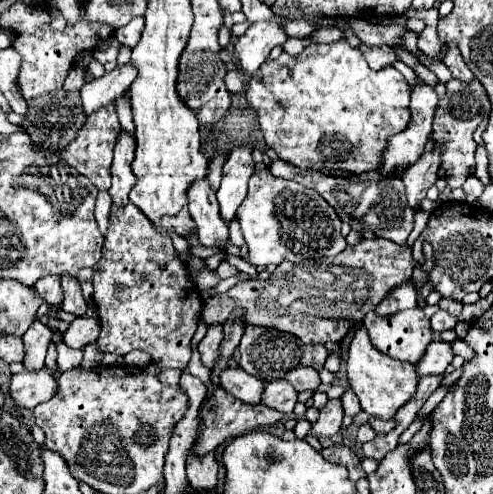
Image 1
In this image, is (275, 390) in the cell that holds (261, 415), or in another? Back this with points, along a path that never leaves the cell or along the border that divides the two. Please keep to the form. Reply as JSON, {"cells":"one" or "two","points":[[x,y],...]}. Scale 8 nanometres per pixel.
{"cells":"two","points":[[261,402],[264,405],[267,405],[268,407],[271,407],[272,409],[276,409],[276,411],[283,413],[286,416],[286,419]]}

